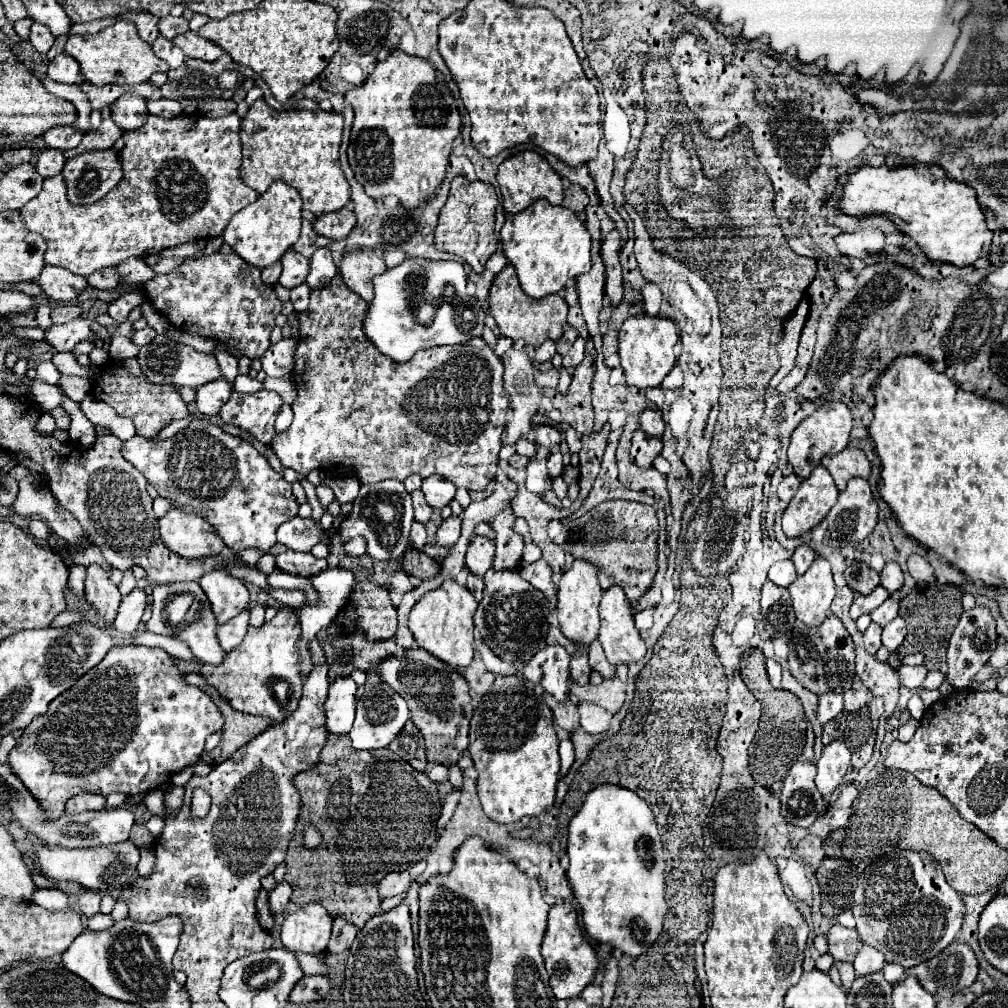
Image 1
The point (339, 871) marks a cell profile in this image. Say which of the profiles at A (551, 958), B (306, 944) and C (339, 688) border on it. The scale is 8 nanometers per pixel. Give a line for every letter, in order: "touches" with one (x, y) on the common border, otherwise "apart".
A: apart
B: touches (321, 905)
C: touches (337, 734)

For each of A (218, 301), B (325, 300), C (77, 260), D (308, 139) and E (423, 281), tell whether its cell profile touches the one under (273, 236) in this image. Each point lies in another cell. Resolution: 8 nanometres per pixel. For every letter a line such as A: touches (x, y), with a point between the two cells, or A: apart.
A: touches (244, 260)
B: apart
C: touches (237, 212)
D: touches (289, 185)
E: apart

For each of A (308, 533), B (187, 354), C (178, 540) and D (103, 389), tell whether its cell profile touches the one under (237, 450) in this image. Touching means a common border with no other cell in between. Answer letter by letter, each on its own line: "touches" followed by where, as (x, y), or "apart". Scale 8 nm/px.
A: touches (282, 523)
B: apart
C: touches (203, 519)
D: touches (144, 437)

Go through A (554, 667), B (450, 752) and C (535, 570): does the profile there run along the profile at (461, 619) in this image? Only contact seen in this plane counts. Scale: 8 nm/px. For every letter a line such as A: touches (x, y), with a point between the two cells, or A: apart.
A: apart
B: touches (436, 657)
C: apart

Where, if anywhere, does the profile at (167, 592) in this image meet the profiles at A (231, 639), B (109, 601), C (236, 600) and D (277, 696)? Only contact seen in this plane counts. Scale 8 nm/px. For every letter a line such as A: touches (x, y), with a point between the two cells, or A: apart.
A: touches (219, 640)
B: apart
C: touches (208, 602)
D: touches (217, 664)

